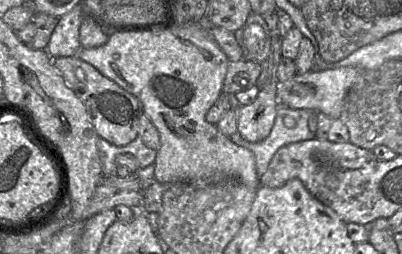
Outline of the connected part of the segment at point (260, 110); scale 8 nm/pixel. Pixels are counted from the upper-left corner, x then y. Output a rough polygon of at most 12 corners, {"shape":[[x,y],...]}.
{"shape":[[278,83],[260,89],[253,103],[233,107],[238,132],[261,142],[278,109]]}

